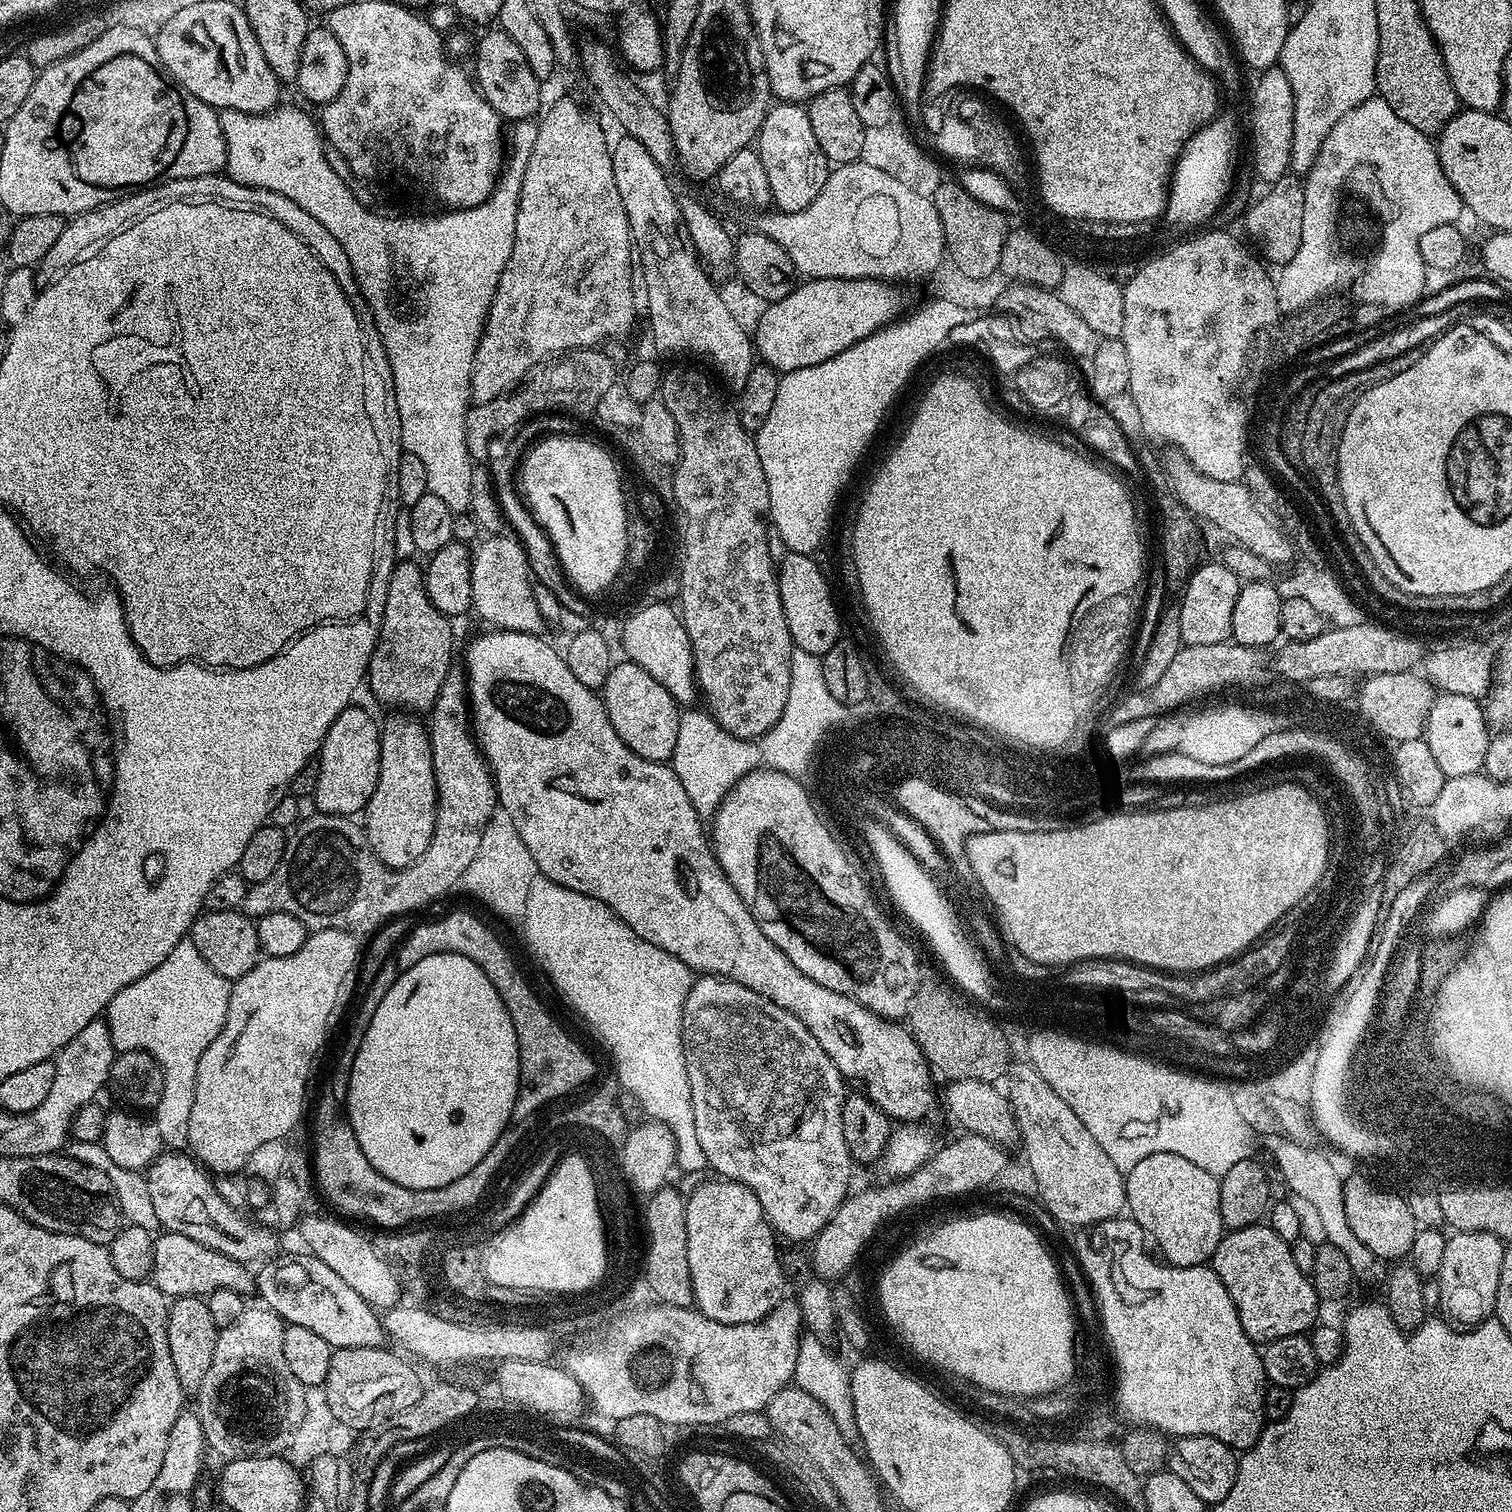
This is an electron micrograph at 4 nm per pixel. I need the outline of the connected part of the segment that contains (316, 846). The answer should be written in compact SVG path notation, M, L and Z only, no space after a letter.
M463 671L449 672L446 682L438 690L436 703L430 709L430 739L432 742L432 761L436 775L436 829L430 838L430 846L416 861L404 868L391 868L380 861L372 849L366 846L363 827L355 819L347 816L326 816L315 814L307 820L301 819L291 829L284 841L282 862L274 869L274 874L261 884L251 885L242 905L245 916L259 918L275 912L289 912L305 924L312 932L338 930L353 934L371 934L390 920L404 918L407 912L416 912L427 904L444 896L452 887L459 885L463 871L478 856L479 843L492 811L498 807L496 799L496 780L488 761L480 751L470 727L470 705L466 691L466 676Z

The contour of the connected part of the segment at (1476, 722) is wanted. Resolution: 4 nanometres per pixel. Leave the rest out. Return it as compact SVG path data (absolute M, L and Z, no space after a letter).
M1450 694L1437 695L1428 711L1426 727L1429 729L1428 745L1430 754L1438 761L1438 770L1442 774L1452 777L1462 774L1474 774L1484 767L1486 750L1490 739L1488 720L1480 709L1481 701L1475 696Z

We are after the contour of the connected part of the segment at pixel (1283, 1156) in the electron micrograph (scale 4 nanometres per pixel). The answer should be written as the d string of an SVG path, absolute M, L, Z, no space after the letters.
M1273 1144L1270 1147L1270 1156L1279 1168L1284 1168L1284 1180L1290 1180L1287 1191L1297 1196L1297 1201L1305 1200L1312 1204L1316 1211L1316 1220L1320 1223L1320 1228L1324 1231L1323 1239L1327 1243L1338 1246L1342 1254L1346 1254L1346 1259L1350 1261L1350 1270L1357 1281L1364 1284L1376 1284L1385 1279L1386 1264L1379 1260L1374 1254L1374 1250L1369 1250L1358 1242L1358 1237L1354 1235L1354 1230L1350 1230L1350 1221L1346 1218L1346 1202L1344 1201L1344 1181L1345 1177L1340 1176L1336 1169L1333 1158L1327 1151L1318 1149L1308 1149L1306 1146L1293 1146L1291 1144Z

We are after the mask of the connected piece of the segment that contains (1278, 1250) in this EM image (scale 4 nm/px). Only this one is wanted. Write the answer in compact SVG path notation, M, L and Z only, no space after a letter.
M1261 1222L1225 1231L1223 1238L1218 1242L1218 1250L1212 1255L1210 1266L1218 1274L1222 1286L1226 1286L1230 1298L1234 1298L1242 1330L1246 1330L1252 1343L1257 1346L1269 1344L1278 1338L1303 1336L1317 1323L1316 1311L1322 1307L1322 1301L1316 1295L1309 1273L1300 1269L1292 1251L1293 1245L1278 1238L1271 1226Z

